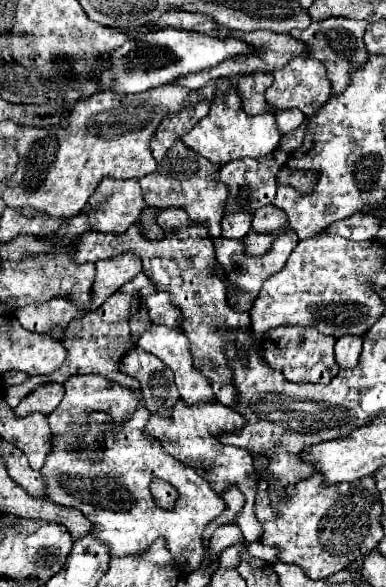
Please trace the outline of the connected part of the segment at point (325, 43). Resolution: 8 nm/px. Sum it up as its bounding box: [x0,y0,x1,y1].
[290,16,368,94]

